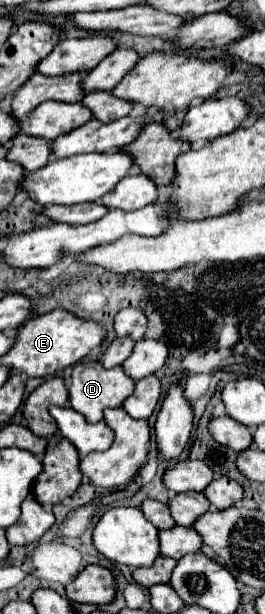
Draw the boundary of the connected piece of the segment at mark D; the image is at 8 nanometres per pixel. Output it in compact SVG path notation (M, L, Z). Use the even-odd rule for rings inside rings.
M87 362L87 364L77 364L73 368L71 376L71 386L69 386L69 404L73 410L85 416L87 422L99 422L103 420L103 410L105 408L117 408L123 404L127 396L133 394L135 382L121 370L121 366L105 370L99 362Z

